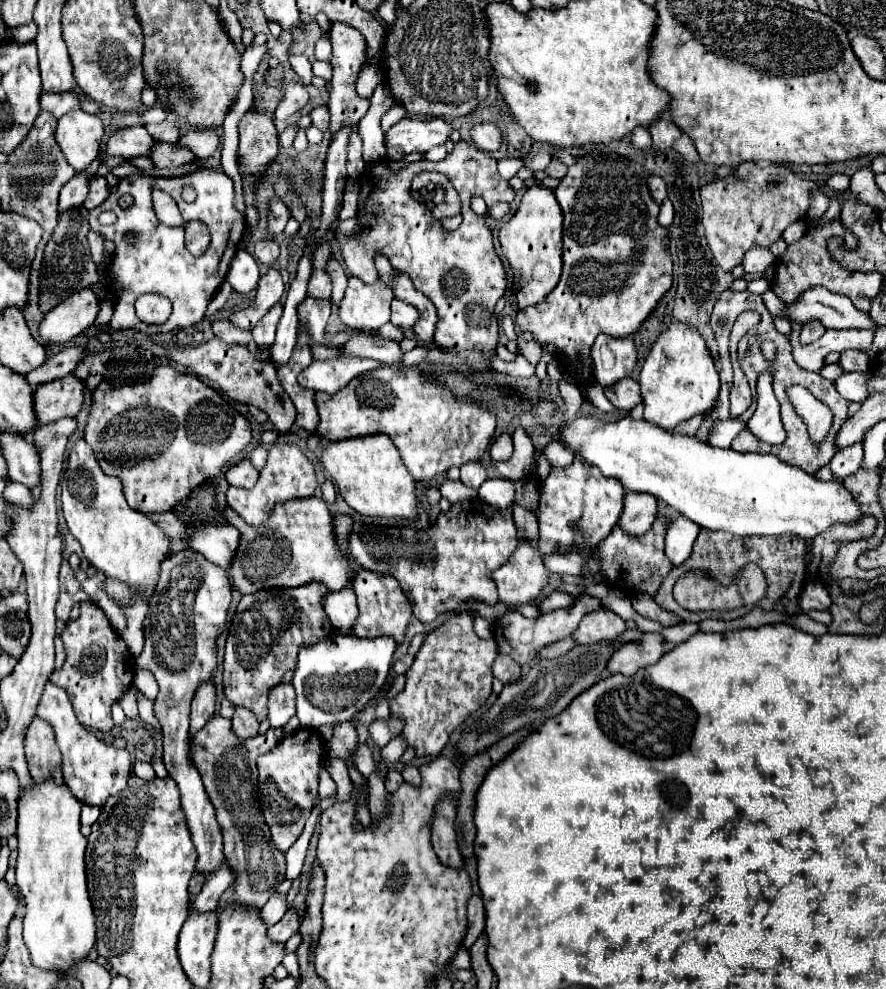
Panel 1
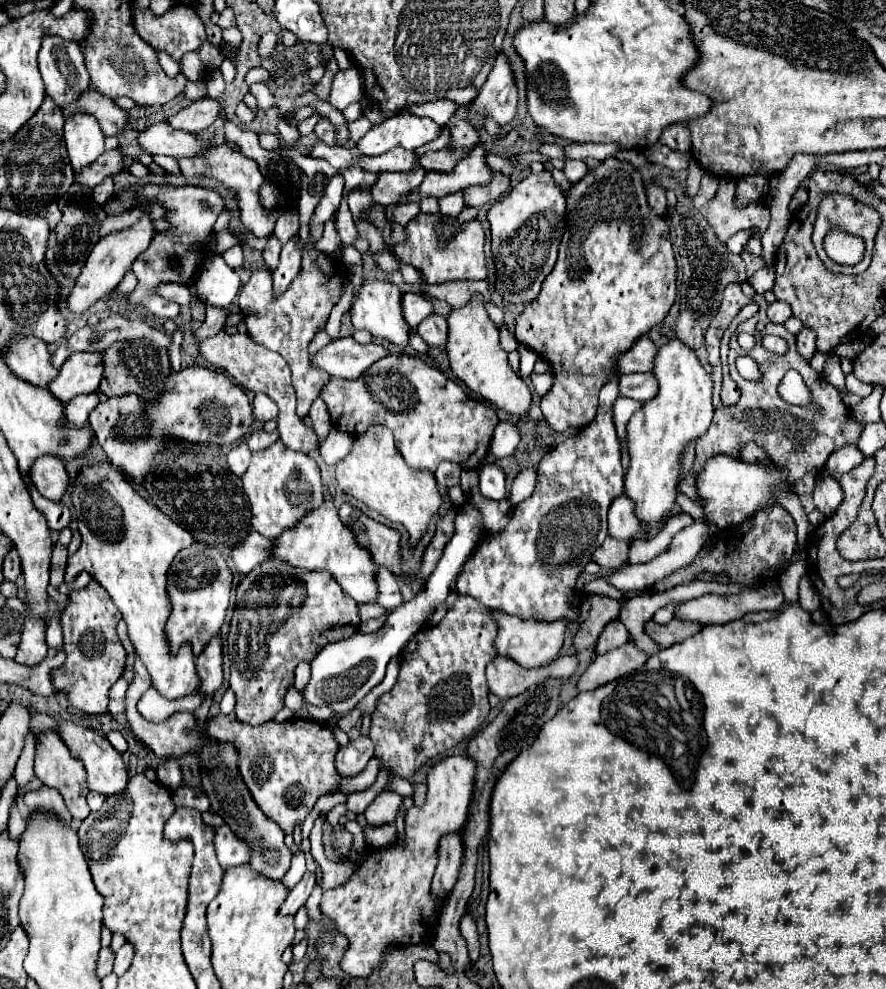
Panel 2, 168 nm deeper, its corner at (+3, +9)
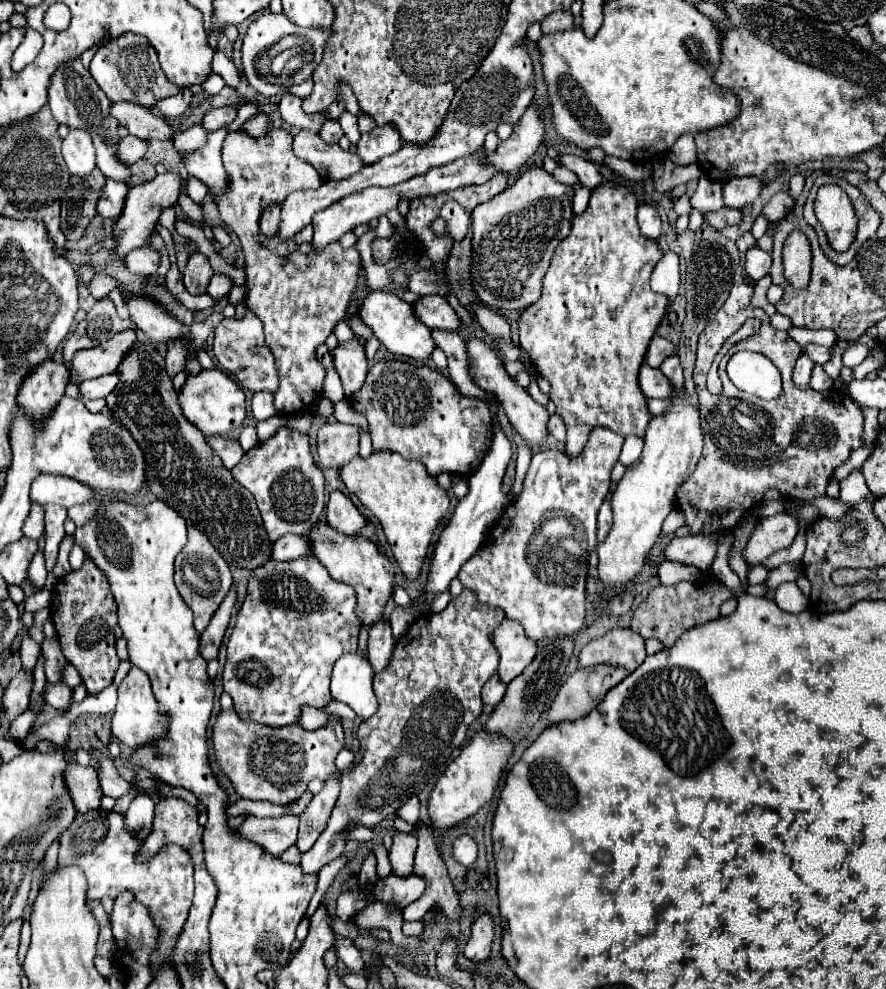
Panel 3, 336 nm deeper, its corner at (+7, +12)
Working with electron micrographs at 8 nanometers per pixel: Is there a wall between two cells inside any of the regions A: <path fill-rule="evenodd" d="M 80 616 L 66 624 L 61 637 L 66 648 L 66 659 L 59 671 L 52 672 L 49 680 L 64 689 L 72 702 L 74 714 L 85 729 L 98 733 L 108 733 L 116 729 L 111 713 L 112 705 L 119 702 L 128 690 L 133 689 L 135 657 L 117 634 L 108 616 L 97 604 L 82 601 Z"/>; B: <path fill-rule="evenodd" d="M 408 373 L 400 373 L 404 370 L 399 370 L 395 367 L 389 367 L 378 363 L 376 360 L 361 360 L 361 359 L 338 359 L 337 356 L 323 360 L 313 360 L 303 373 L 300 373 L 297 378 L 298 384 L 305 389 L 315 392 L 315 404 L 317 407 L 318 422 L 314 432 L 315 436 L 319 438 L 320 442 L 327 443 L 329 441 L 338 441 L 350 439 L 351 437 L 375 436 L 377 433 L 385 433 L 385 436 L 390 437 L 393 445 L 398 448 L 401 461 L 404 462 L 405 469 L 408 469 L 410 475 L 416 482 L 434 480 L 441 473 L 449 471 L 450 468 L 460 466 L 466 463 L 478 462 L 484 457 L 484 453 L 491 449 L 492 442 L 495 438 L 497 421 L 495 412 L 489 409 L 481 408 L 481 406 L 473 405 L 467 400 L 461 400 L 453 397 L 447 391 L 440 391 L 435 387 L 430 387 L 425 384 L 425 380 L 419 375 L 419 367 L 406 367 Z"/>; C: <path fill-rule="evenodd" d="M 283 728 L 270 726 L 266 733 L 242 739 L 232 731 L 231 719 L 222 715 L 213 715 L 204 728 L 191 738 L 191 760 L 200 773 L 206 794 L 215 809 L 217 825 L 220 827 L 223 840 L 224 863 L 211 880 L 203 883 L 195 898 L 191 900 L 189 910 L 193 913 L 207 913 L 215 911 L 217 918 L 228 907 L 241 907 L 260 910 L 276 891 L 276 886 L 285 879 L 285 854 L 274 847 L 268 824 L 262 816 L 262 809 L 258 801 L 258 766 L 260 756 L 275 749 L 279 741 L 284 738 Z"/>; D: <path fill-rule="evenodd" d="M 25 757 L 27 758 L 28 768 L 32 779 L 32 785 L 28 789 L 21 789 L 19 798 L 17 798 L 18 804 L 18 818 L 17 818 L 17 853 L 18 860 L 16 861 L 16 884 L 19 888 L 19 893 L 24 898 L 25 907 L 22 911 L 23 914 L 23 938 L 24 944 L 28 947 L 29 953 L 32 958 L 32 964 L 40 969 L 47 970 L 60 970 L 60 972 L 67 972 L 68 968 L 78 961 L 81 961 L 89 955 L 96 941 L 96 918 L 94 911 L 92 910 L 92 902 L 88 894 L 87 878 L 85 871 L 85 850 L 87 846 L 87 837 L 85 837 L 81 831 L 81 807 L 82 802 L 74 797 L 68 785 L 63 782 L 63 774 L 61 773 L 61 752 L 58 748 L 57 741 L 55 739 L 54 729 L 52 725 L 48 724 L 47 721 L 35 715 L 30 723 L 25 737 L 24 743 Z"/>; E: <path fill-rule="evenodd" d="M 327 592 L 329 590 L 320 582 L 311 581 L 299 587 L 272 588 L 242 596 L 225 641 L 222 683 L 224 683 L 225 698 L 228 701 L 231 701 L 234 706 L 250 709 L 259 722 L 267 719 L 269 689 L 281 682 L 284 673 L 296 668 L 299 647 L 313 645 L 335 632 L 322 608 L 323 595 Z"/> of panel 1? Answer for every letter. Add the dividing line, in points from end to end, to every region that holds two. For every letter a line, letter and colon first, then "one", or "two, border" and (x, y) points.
A: one
B: two, border (381, 365), (357, 374), (336, 392), (315, 392)
C: two, border (224, 863), (225, 867), (232, 874), (232, 881), (219, 895), (215, 910)
D: two, border (33, 779), (41, 780), (50, 775), (56, 781), (63, 782)
E: one

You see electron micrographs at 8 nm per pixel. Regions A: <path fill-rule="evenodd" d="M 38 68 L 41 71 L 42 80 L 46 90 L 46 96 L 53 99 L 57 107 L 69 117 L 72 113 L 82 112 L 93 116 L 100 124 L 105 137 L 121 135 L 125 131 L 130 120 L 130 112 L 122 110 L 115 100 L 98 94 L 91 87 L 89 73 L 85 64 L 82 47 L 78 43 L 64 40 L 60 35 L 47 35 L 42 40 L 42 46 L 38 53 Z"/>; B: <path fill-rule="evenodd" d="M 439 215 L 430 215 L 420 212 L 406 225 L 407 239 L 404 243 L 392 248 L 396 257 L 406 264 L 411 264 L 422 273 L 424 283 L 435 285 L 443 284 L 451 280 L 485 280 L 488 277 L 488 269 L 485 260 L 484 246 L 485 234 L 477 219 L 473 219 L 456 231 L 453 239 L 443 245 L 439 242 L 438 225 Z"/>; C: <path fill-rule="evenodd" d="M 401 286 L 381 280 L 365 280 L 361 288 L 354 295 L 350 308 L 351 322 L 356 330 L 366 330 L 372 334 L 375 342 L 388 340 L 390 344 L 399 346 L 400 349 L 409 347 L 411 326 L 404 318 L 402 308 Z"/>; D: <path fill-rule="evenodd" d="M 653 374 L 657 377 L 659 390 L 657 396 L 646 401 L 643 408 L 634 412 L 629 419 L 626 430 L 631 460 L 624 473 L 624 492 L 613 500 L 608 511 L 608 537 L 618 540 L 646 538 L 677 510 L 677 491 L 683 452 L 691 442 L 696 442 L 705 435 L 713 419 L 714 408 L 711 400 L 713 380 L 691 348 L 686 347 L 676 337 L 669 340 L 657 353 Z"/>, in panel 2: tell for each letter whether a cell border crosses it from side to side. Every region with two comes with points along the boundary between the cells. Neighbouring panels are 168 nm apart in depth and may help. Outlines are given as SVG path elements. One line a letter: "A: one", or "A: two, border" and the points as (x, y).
A: two, border (90, 85), (75, 102), (61, 108)
B: one
C: one
D: two, border (623, 494), (632, 501), (634, 515), (640, 523), (643, 537)

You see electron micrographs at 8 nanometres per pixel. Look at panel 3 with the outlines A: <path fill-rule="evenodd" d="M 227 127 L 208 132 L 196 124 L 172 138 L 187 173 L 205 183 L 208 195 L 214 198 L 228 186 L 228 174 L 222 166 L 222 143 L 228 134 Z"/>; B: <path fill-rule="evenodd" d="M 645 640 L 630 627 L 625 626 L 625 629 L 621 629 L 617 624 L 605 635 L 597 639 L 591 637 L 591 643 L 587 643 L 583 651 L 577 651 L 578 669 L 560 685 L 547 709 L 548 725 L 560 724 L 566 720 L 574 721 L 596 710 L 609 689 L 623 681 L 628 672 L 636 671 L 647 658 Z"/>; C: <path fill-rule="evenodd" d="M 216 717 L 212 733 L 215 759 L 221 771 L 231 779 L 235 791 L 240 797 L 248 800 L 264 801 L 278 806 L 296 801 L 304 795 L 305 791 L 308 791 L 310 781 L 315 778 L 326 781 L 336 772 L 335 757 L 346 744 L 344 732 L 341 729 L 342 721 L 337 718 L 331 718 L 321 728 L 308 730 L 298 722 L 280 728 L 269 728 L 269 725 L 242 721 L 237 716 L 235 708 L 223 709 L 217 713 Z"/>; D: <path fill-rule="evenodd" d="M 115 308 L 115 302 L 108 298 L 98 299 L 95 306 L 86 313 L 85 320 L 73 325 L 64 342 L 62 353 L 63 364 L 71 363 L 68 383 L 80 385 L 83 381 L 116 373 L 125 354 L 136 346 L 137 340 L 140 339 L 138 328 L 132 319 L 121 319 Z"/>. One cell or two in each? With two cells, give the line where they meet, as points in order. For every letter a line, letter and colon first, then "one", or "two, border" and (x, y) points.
A: two, border (208, 132), (207, 138), (194, 151), (179, 151)
B: two, border (578, 668), (590, 667), (593, 664), (599, 663), (609, 663), (617, 664), (628, 671)
C: one
D: two, border (137, 331), (128, 328), (117, 332), (99, 345), (81, 348), (71, 357), (70, 362)

